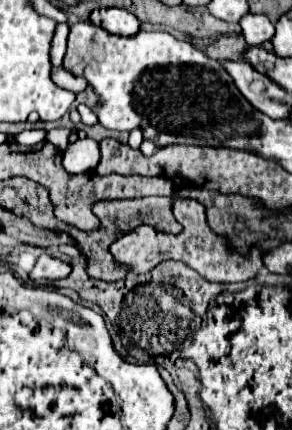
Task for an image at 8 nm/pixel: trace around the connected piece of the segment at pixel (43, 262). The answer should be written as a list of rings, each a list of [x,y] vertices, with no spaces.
[[[42,253],[34,265],[34,269],[30,271],[30,279],[48,279],[48,281],[56,281],[56,279],[64,279],[68,277],[72,271],[72,267],[60,259],[50,257],[48,253]]]

